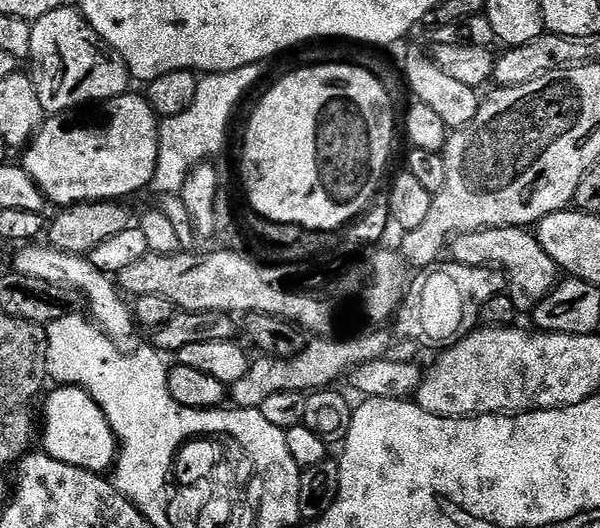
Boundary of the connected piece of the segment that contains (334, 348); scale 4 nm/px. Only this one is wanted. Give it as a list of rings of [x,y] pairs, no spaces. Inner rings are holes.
[[[371,329],[368,335],[359,335],[356,339],[347,339],[344,343],[334,343],[327,337],[315,337],[307,348],[290,359],[259,357],[252,362],[251,368],[241,377],[241,381],[230,384],[229,399],[236,408],[253,407],[259,409],[267,397],[281,394],[282,391],[300,391],[310,393],[326,388],[342,371],[350,367],[358,368],[373,359],[384,358],[385,352],[392,346],[393,338],[387,329]],[[375,330],[375,331],[373,331]],[[385,350],[386,351],[383,351]]]

